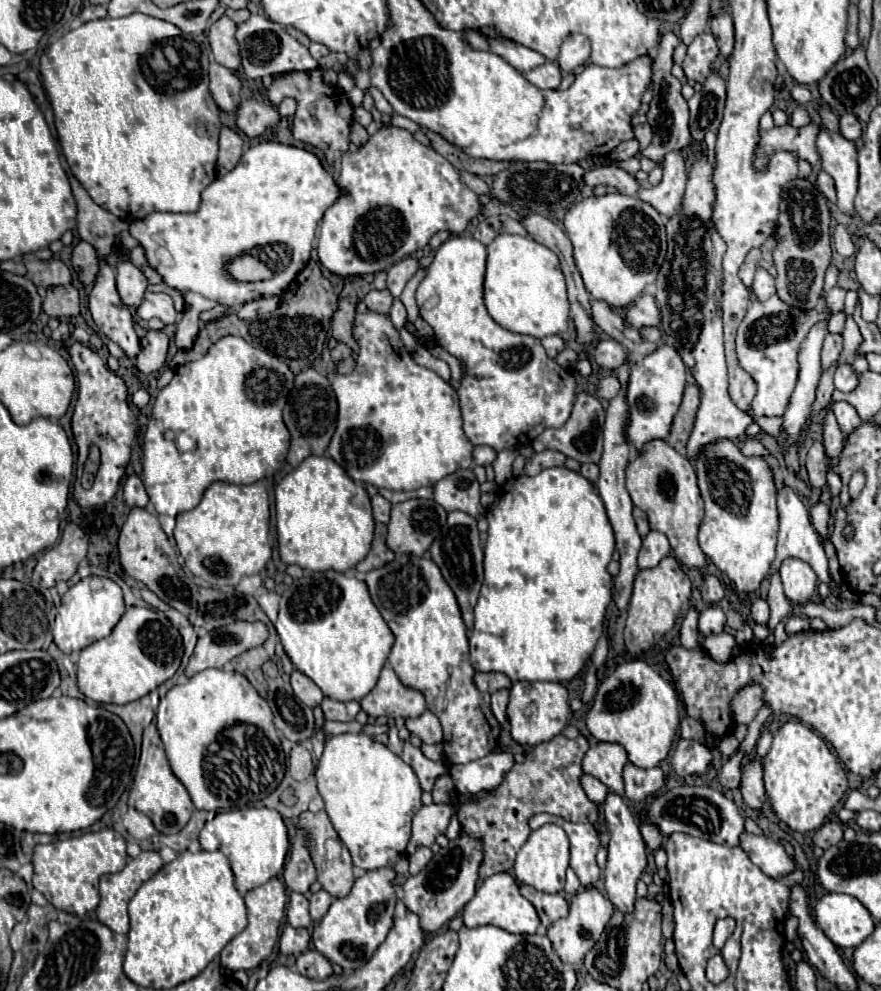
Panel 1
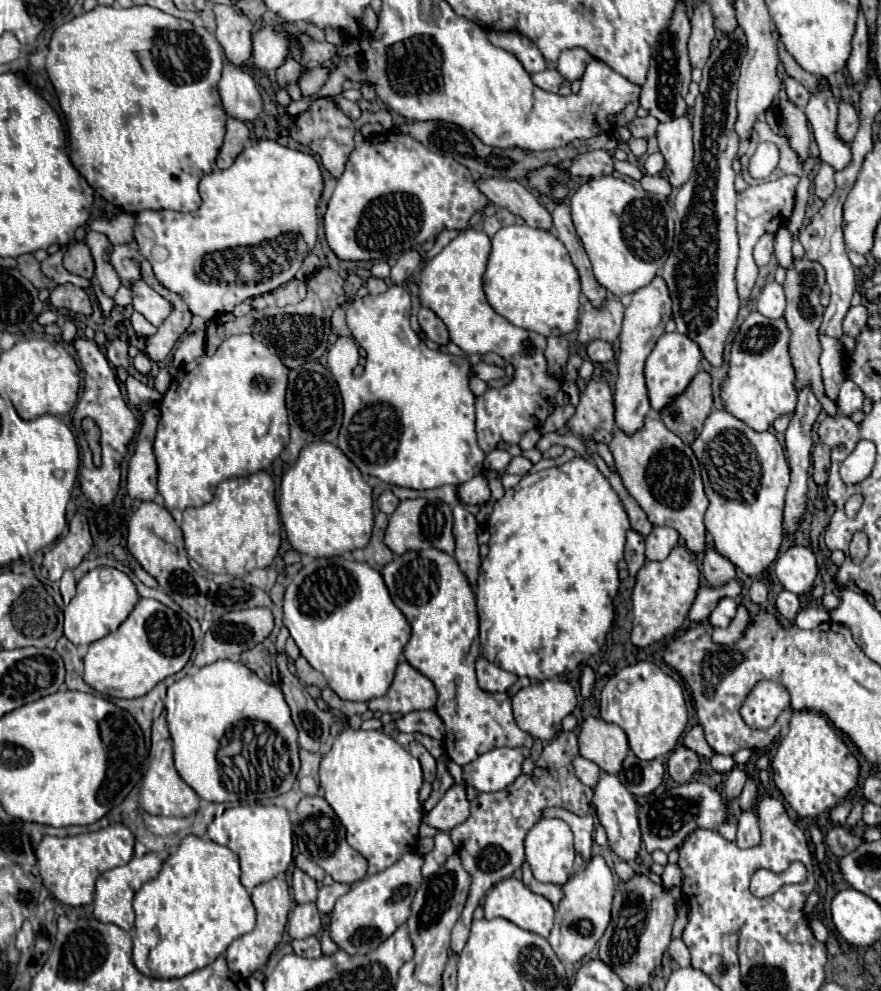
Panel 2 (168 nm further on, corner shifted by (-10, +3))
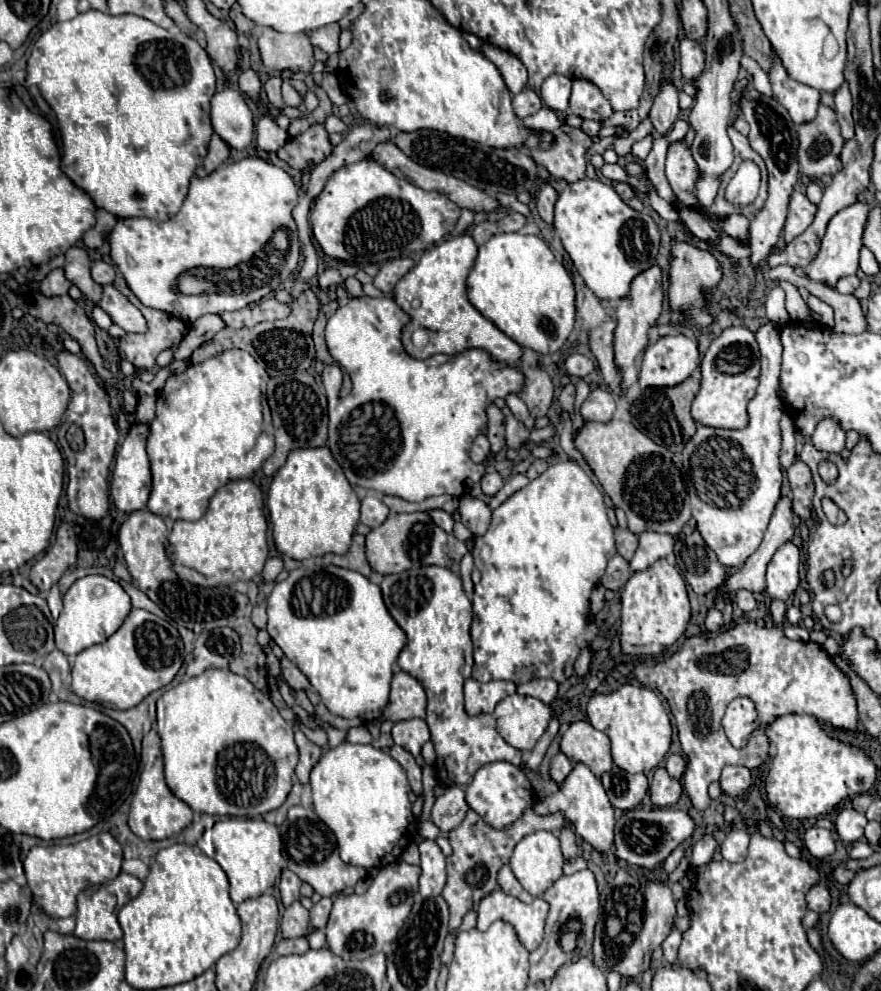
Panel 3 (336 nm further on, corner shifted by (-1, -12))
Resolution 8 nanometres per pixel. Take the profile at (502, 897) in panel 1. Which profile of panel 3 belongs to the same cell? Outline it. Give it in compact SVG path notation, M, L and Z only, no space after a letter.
M501 889L489 893L481 899L477 909L477 929L487 931L489 925L497 919L513 925L519 941L527 951L533 951L543 941L543 927L547 917L547 903L535 899L531 905L503 893Z

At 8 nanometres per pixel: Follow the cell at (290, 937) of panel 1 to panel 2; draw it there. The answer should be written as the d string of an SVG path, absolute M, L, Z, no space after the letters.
M314 902L298 904L288 918L288 932L292 938L306 938L318 934L322 928L322 918Z

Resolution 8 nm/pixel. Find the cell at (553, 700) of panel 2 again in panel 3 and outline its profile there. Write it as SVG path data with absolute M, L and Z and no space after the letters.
M509 695L493 711L499 735L521 751L533 751L539 737L545 733L553 711L535 697Z

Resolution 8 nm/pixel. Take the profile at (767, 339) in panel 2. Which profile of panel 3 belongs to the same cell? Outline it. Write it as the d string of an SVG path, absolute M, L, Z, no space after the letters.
M729 327L709 345L701 361L701 389L691 405L691 415L697 423L721 429L747 427L747 405L753 399L759 383L761 353L755 335L747 327Z

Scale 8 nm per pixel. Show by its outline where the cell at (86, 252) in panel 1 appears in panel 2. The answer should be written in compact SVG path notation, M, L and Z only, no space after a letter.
M84 242L70 244L70 256L68 256L68 250L64 254L64 268L70 274L78 274L88 280L94 276L94 260Z

